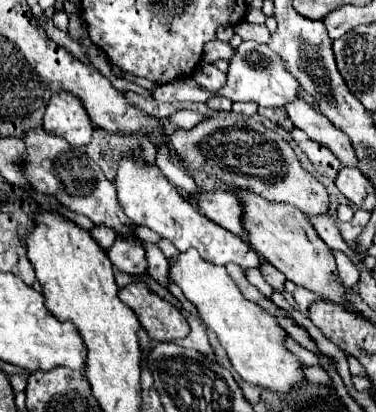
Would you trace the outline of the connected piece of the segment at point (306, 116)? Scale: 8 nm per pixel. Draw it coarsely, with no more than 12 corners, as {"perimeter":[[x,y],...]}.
{"perimeter":[[305,100],[285,104],[291,122],[331,148],[341,166],[357,166],[351,140]]}

